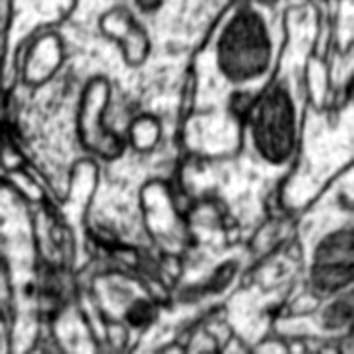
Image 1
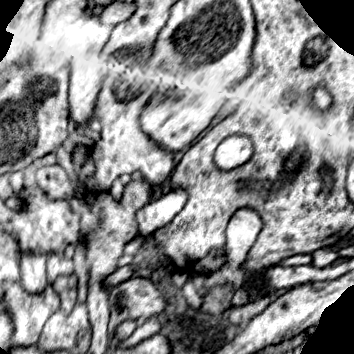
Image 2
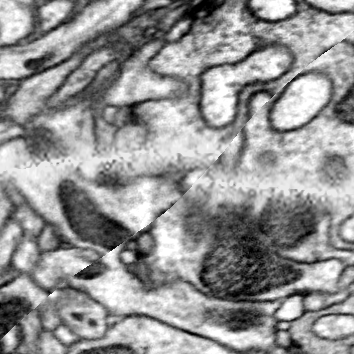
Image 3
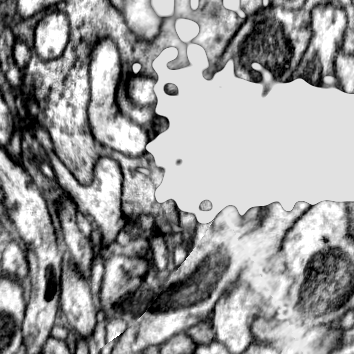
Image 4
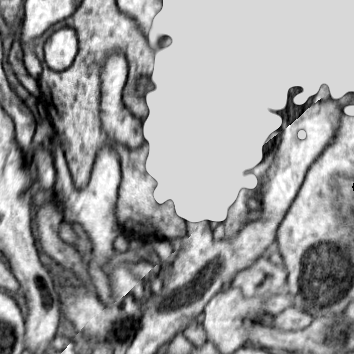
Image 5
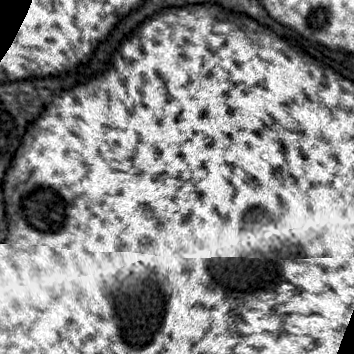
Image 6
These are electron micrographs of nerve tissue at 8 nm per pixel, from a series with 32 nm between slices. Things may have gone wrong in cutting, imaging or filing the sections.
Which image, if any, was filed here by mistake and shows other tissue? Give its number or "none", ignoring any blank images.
6

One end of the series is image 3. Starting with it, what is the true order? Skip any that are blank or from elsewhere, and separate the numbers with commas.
3, 4, 5, 1, 2

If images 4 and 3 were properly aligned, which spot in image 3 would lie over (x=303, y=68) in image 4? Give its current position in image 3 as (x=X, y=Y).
(x=281, y=264)

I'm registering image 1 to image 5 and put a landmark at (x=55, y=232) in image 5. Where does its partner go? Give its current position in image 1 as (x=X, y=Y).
(x=51, y=235)

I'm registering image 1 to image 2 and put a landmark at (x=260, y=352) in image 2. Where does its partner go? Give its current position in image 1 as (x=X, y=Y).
(x=5, y=263)

